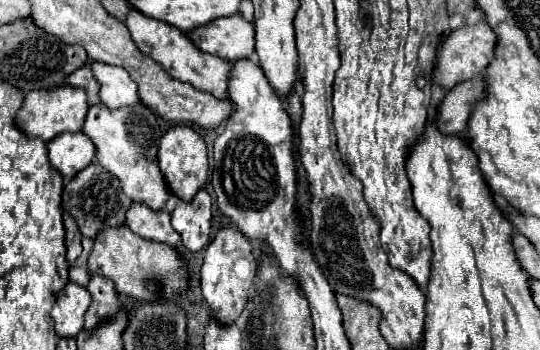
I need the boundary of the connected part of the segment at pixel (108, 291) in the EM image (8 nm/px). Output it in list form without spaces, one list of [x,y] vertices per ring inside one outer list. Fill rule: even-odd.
[[[94,275],[88,281],[86,289],[92,293],[92,305],[86,311],[84,329],[94,329],[100,323],[104,323],[106,319],[114,317],[118,311],[122,311],[124,305],[122,305],[122,301],[114,289],[114,283],[110,283],[110,279]]]

